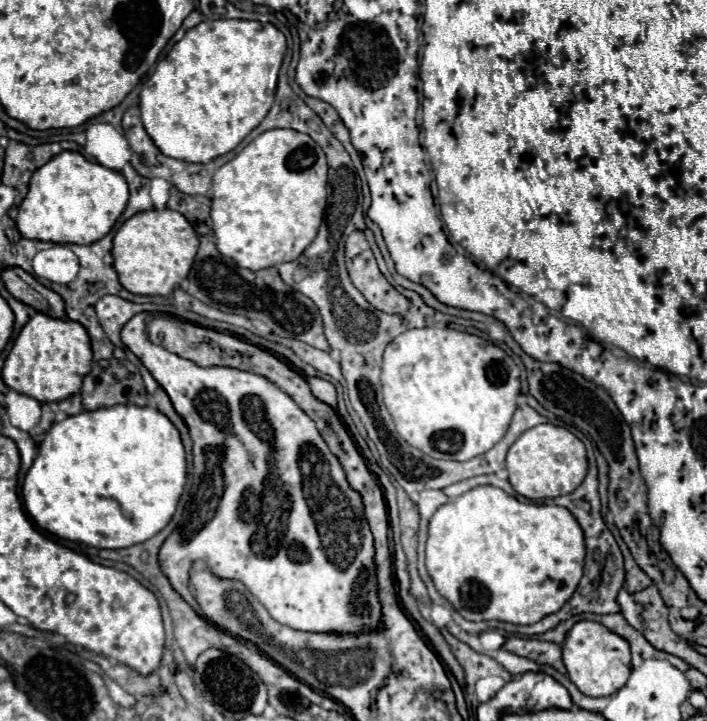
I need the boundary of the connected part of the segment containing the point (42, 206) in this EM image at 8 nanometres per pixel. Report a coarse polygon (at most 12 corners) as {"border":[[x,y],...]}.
{"border":[[78,151],[34,171],[26,239],[90,245],[128,203],[120,171]]}

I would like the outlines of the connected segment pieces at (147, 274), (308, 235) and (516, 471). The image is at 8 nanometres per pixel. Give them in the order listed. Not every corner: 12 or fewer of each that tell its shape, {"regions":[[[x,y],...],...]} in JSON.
{"regions":[[[142,211],[114,237],[130,293],[168,295],[198,235],[182,213]],[[270,129],[212,179],[216,247],[294,261],[326,209],[324,151]],[[564,427],[524,431],[506,455],[516,493],[554,499],[588,473]]]}

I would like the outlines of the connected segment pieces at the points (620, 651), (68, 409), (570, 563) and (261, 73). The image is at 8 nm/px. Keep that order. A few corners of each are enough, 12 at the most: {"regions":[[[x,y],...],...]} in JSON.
{"regions":[[[580,621],[562,645],[572,683],[588,697],[624,687],[628,641]],[[80,395],[60,401],[66,415],[78,415],[84,411]],[[480,485],[428,525],[468,621],[532,625],[584,573],[566,507]],[[198,23],[142,85],[164,155],[208,163],[270,111],[286,37]]]}

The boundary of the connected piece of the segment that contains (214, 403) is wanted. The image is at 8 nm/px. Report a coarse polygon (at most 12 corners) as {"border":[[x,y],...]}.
{"border":[[122,343],[194,441],[158,553],[278,623],[382,631],[364,503],[262,375]]}

